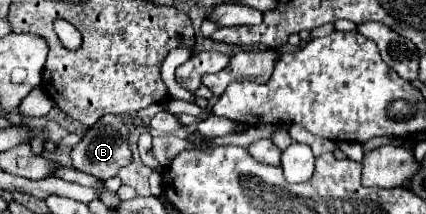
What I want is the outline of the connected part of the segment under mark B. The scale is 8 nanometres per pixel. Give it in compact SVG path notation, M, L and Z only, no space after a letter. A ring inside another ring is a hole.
M152 104L150 108L140 110L136 114L120 114L120 116L108 114L104 118L100 118L94 126L86 128L80 144L74 146L74 150L70 154L74 168L80 170L80 172L86 172L86 174L92 174L100 180L108 180L108 178L116 176L122 166L128 166L132 162L132 150L130 150L130 144L128 144L130 128L146 126L156 116L156 112L160 112L160 110L164 110L162 104Z

